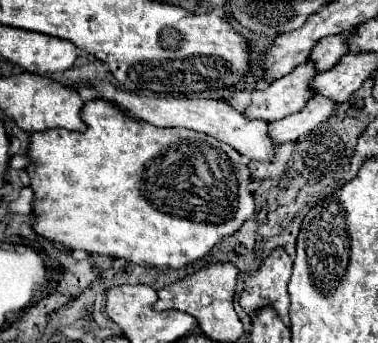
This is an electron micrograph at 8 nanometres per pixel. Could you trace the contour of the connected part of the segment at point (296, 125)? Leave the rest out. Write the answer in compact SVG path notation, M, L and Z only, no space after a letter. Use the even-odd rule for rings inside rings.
M315 95L309 99L309 103L303 107L303 111L269 123L269 137L277 145L287 143L287 141L297 141L301 135L319 127L333 113L333 109L335 109L335 105L329 99Z

